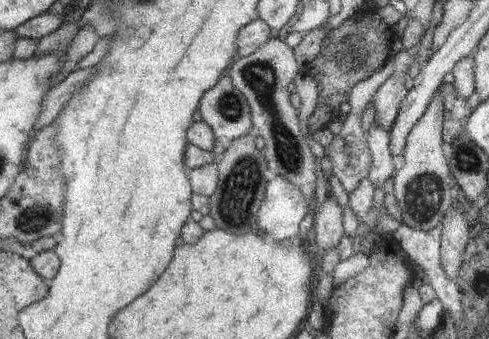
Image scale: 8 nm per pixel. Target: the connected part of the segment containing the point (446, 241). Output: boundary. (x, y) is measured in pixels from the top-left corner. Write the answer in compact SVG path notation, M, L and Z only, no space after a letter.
M458 208L450 212L450 216L444 217L441 222L441 237L439 240L439 263L444 276L448 280L454 280L458 276L458 270L462 264L462 254L468 242L471 225L466 219L465 212Z

